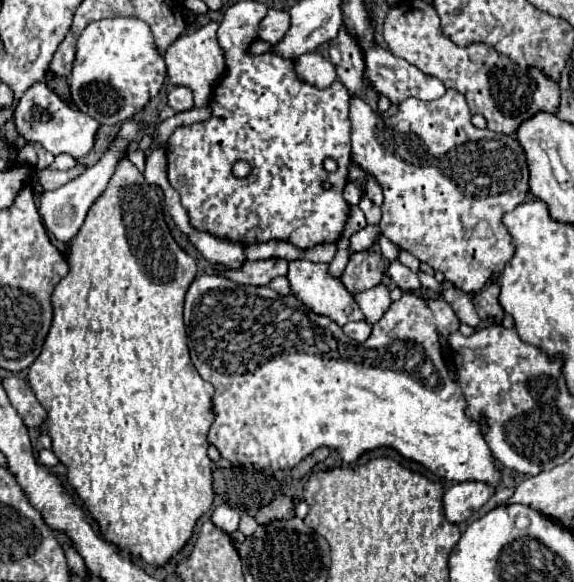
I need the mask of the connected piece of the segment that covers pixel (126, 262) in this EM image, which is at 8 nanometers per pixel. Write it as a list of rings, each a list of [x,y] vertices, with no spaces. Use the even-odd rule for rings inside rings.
[[[125,158],[119,162],[113,178],[109,180],[103,196],[91,206],[87,212],[85,224],[77,232],[77,236],[71,242],[71,256],[69,256],[69,274],[55,286],[53,292],[53,324],[45,338],[43,350],[37,356],[37,360],[31,364],[27,380],[31,390],[35,392],[37,400],[47,412],[47,430],[53,440],[51,450],[59,458],[59,462],[67,468],[67,484],[75,490],[83,506],[89,510],[93,520],[99,524],[101,536],[115,544],[121,550],[131,552],[131,556],[137,556],[139,560],[151,564],[151,566],[163,566],[167,564],[177,552],[183,550],[187,540],[193,534],[193,528],[197,520],[211,508],[213,504],[213,476],[211,476],[211,460],[207,456],[207,432],[209,426],[215,420],[211,400],[215,388],[205,382],[191,358],[187,348],[187,333],[183,324],[183,300],[187,294],[189,284],[193,282],[197,274],[195,260],[173,240],[163,212],[161,212],[161,198],[157,196],[155,188],[149,186],[143,178],[143,174]]]

